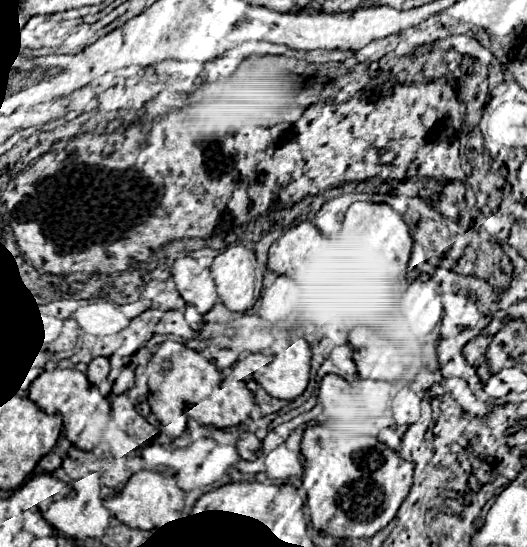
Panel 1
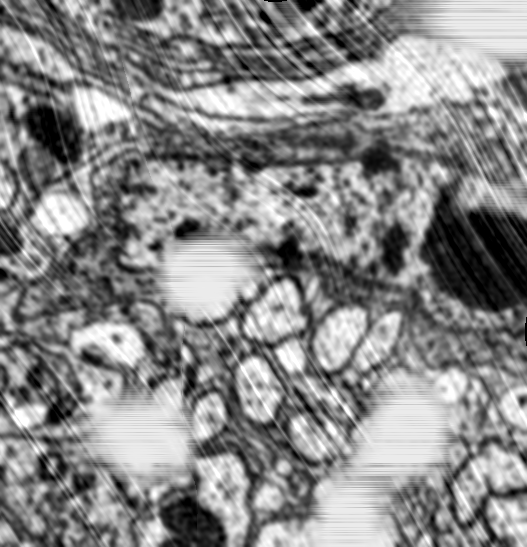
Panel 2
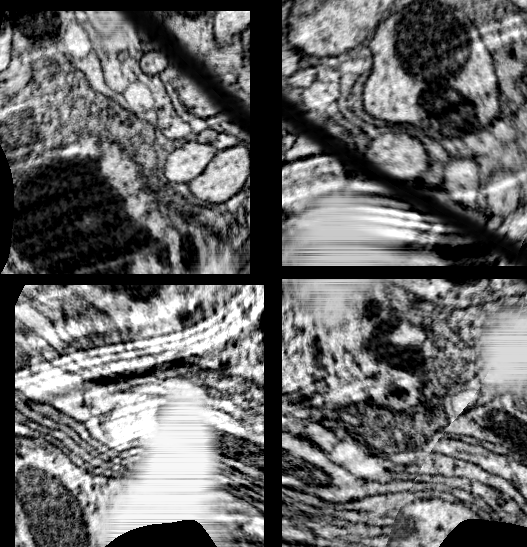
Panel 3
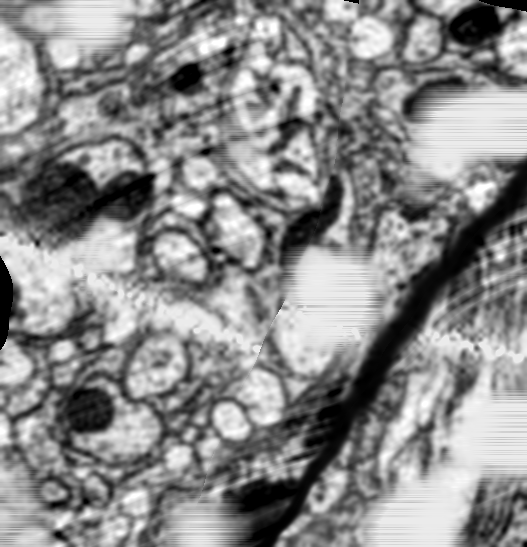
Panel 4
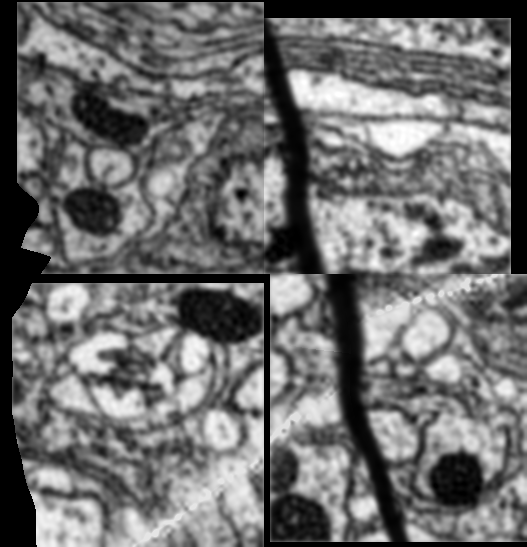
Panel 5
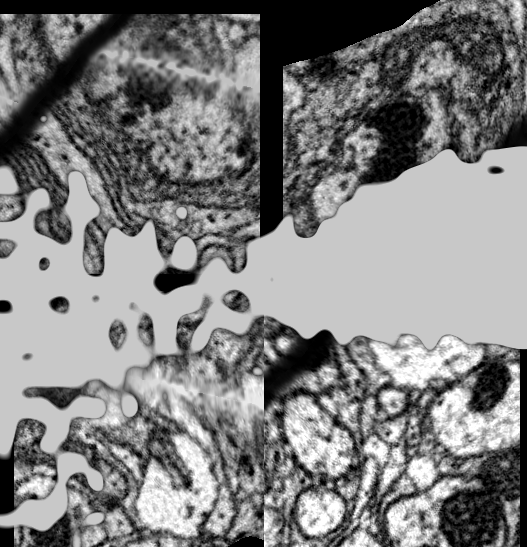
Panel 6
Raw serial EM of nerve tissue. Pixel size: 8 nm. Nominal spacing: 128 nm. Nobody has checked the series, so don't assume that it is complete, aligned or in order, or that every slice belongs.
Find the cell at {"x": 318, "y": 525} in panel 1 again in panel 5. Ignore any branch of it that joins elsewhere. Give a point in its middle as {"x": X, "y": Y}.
{"x": 297, "y": 493}

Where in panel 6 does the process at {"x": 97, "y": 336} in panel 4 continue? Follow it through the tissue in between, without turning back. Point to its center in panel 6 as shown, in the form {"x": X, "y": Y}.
{"x": 392, "y": 399}

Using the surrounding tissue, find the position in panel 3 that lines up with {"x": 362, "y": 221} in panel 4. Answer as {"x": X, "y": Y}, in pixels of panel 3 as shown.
{"x": 407, "y": 308}

